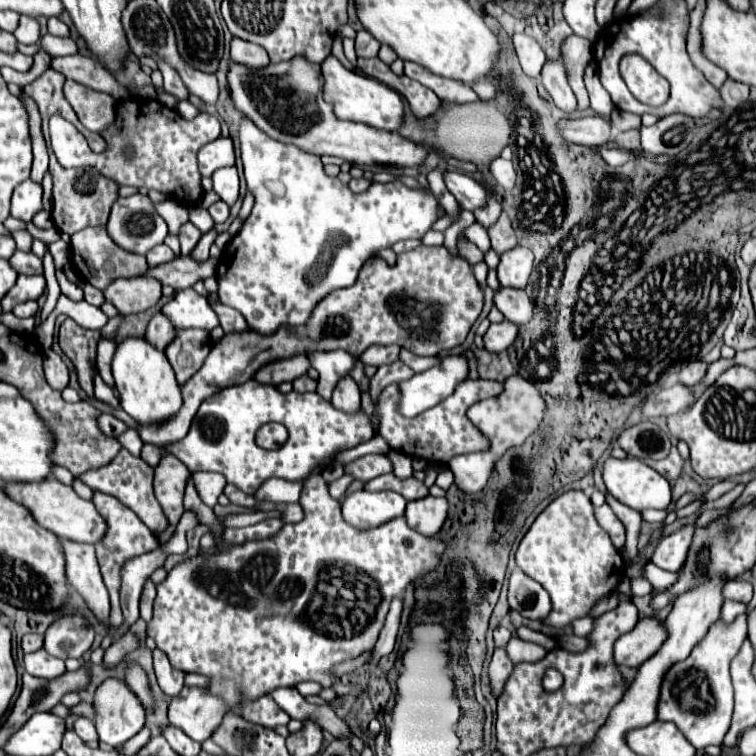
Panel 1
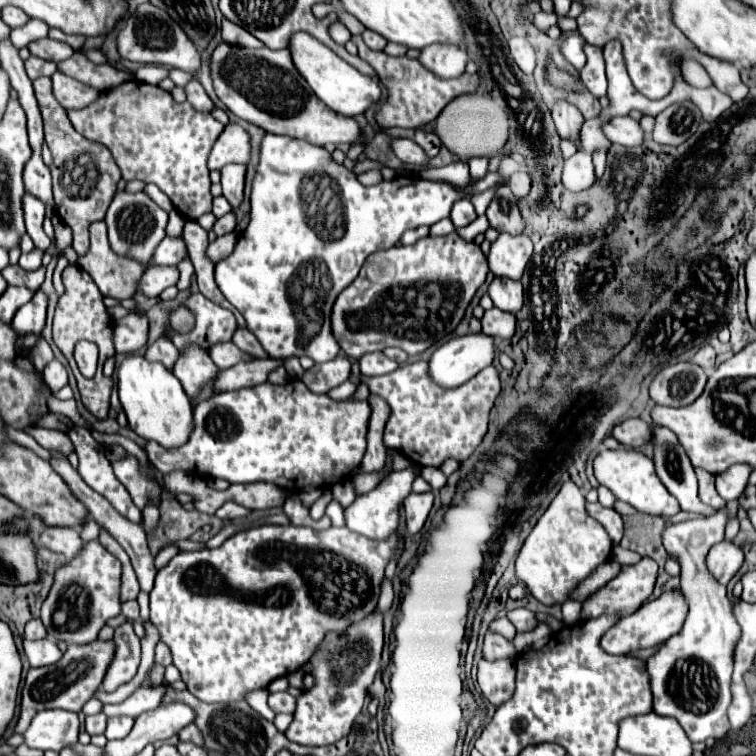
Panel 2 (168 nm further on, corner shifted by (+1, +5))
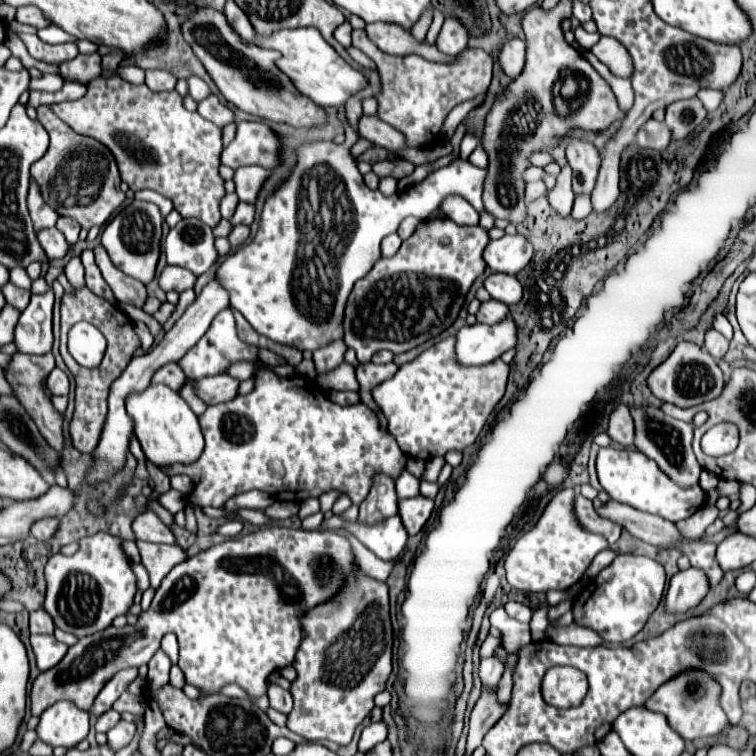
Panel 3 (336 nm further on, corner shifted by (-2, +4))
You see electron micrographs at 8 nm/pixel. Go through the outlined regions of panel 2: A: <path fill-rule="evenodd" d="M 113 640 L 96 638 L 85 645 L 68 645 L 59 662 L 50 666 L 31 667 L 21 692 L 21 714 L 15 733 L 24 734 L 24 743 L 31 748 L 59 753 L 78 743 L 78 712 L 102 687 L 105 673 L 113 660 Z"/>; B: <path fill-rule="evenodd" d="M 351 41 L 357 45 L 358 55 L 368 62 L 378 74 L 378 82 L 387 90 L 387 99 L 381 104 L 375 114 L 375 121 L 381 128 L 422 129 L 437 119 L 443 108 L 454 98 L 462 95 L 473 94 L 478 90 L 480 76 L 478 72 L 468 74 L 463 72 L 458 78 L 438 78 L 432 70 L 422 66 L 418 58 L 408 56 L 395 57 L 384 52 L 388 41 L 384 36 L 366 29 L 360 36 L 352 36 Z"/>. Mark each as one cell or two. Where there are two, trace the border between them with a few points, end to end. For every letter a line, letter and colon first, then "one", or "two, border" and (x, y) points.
A: two, border (76, 713), (62, 708), (42, 709), (32, 718), (24, 733)
B: two, border (362, 35), (362, 40), (369, 48), (383, 51)

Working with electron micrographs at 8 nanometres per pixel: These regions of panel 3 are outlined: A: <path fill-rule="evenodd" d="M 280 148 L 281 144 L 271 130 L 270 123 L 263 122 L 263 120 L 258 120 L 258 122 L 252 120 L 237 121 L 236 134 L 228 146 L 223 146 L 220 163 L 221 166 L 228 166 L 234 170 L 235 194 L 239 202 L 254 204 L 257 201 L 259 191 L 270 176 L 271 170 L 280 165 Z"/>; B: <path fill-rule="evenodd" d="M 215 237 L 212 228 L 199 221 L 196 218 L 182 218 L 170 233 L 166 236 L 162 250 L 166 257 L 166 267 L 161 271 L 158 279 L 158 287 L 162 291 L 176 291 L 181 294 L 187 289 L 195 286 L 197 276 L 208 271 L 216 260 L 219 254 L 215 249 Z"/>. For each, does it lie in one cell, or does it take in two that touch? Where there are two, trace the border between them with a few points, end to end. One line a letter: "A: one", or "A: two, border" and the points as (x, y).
A: two, border (235, 170), (238, 166), (248, 164), (263, 166), (270, 170)
B: two, border (167, 265), (181, 266), (196, 276)

